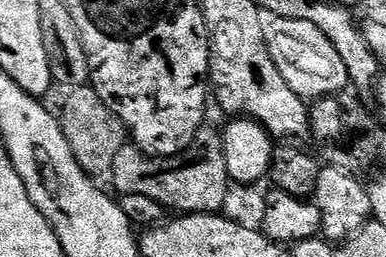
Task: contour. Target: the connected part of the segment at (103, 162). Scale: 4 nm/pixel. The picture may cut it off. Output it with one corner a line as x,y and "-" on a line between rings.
90,84
71,87
60,111
61,126
75,159
89,177
107,177
113,168
119,149
127,145
128,133
121,120
112,110
103,104

